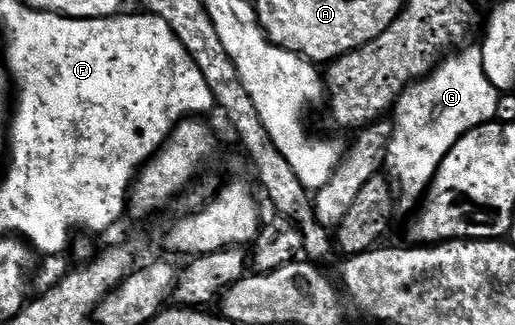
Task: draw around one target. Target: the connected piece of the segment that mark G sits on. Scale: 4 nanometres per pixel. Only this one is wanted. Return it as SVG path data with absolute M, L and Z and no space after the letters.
M462 48L446 56L428 77L410 85L397 101L397 117L393 121L393 138L389 141L387 169L395 182L400 204L402 201L405 205L416 206L428 193L433 176L439 171L445 156L459 143L459 139L463 139L463 135L467 135L475 127L486 125L496 118L499 92L487 77L480 48L469 48Z

